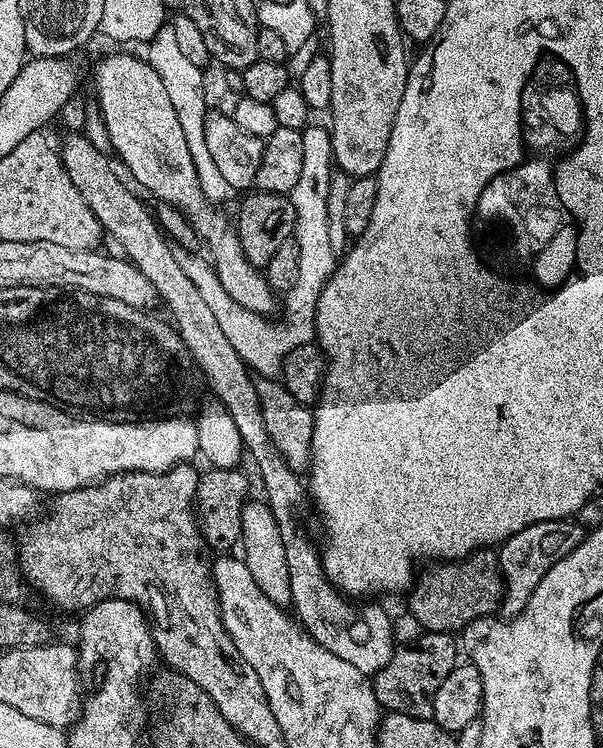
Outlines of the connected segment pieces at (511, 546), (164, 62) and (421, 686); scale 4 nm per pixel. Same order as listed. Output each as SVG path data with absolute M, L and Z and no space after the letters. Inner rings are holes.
M575 519L547 520L534 522L534 526L526 526L518 530L509 540L499 545L498 563L503 576L503 595L498 604L499 615L504 618L518 615L526 606L526 602L530 602L538 582L546 578L550 566L566 558L570 550L574 550L583 542L585 535L585 526Z
M165 24L160 28L155 38L149 41L147 45L148 54L146 54L146 61L149 66L158 72L165 91L169 95L169 99L176 111L179 123L182 126L184 137L190 154L192 155L192 162L196 166L196 172L200 180L200 186L210 201L213 204L219 204L234 196L234 190L228 184L228 181L220 173L217 165L215 165L204 135L204 120L207 111L205 104L205 88L206 81L203 69L189 61L183 55L178 39L175 35L174 28L171 24ZM203 75L203 76L202 76Z
M427 630L421 631L420 636L409 644L399 645L393 651L390 662L386 662L386 666L382 666L382 670L374 676L376 701L381 709L411 716L431 717L437 703L438 690L449 683L451 676L448 675L456 668L456 648L458 652L458 640L452 632Z

